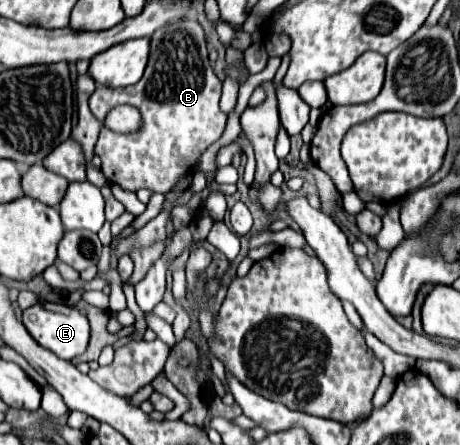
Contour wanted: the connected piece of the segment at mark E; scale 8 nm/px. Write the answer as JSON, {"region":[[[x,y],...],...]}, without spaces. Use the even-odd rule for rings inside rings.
{"region":[[[35,304],[23,310],[23,326],[35,338],[35,342],[39,342],[39,346],[43,346],[45,350],[51,350],[63,360],[73,360],[75,356],[81,356],[89,344],[87,318],[77,308],[69,308],[65,304]],[[45,308],[55,308],[55,312]]]}

